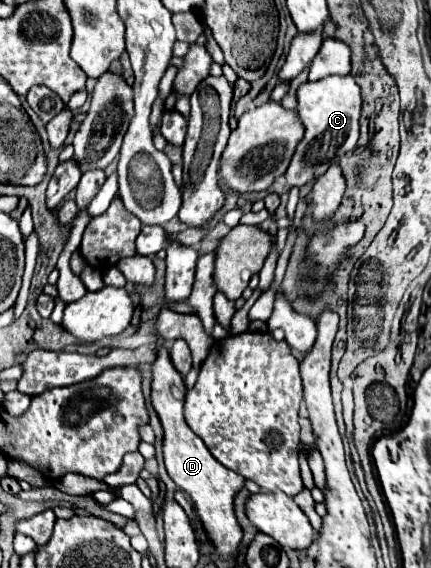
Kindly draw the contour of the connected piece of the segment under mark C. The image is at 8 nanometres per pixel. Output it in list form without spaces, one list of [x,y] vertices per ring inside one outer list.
[[[351,75],[347,77],[325,77],[313,83],[303,83],[297,89],[297,119],[305,127],[305,135],[295,149],[295,155],[285,173],[289,187],[301,187],[309,181],[315,181],[333,159],[343,157],[353,151],[359,139],[359,113],[361,113],[361,91]]]

